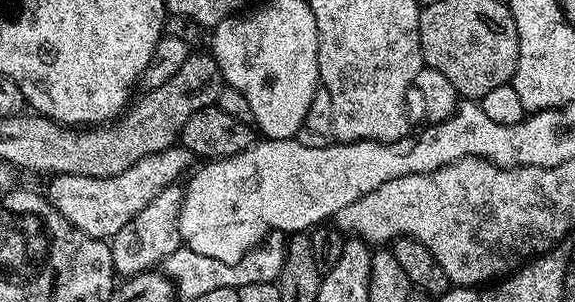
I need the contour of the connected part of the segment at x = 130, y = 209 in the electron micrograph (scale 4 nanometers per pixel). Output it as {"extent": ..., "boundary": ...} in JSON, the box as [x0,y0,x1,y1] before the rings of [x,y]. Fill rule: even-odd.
{"extent":[48,145,192,240],"boundary":[[[175,145],[136,161],[136,165],[112,177],[55,175],[49,180],[48,201],[76,229],[97,239],[109,240],[120,233],[120,229],[124,229],[124,225],[128,225],[128,221],[132,221],[132,217],[136,217],[136,213],[147,207],[162,190],[175,186],[178,178],[191,170],[190,162],[192,156],[189,149]]]}

